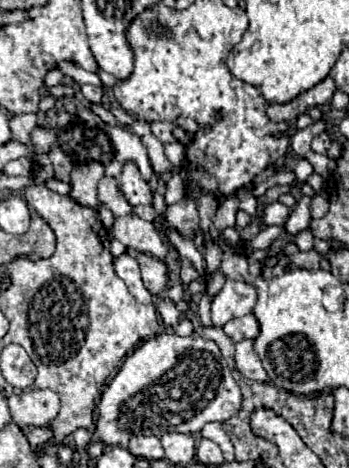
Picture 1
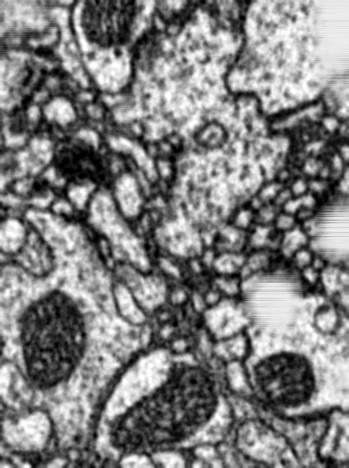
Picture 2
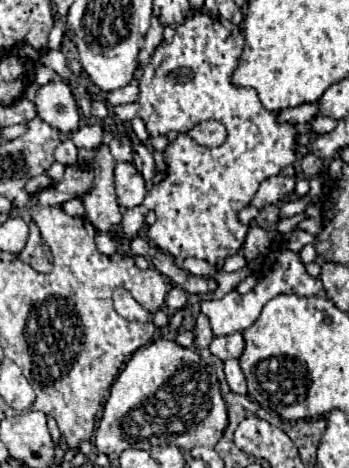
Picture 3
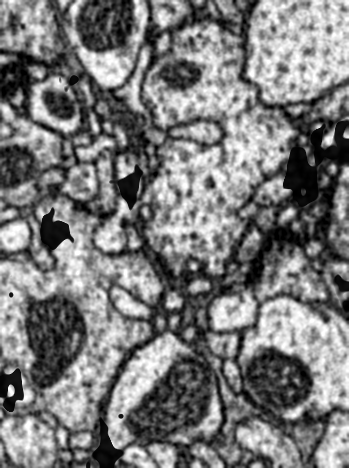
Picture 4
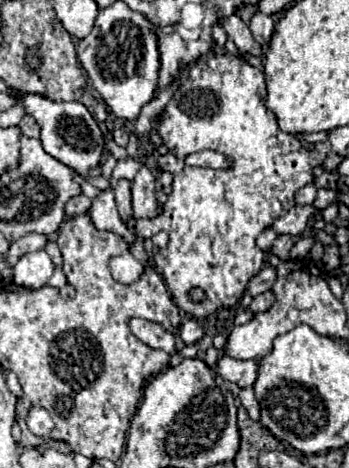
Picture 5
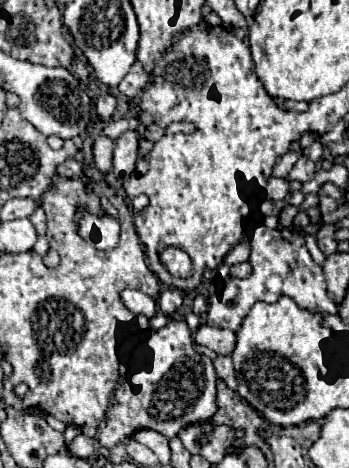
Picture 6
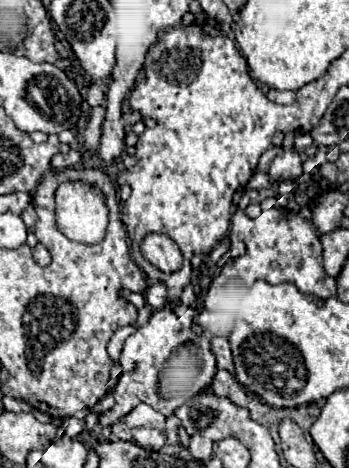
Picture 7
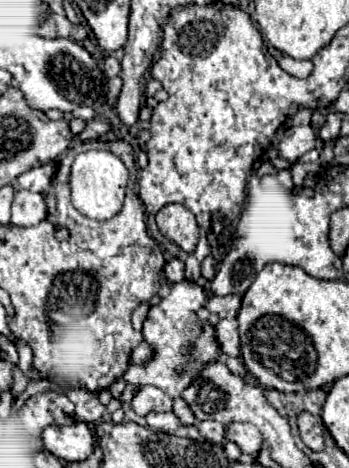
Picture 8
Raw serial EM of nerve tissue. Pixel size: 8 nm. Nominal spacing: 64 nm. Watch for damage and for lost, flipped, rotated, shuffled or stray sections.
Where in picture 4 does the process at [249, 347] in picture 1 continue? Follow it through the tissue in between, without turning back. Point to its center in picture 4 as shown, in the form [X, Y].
[230, 368]

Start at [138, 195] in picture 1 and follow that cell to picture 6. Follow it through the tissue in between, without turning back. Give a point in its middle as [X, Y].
[125, 152]

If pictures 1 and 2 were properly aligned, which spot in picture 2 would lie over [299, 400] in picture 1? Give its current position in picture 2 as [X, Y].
[292, 421]

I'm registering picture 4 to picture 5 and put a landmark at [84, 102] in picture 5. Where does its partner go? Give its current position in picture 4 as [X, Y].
[67, 70]

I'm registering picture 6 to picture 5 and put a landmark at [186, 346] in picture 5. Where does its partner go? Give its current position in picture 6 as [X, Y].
[167, 315]

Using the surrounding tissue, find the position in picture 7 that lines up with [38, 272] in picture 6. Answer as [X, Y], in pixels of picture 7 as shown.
[26, 269]

